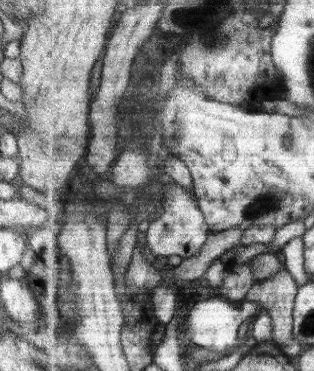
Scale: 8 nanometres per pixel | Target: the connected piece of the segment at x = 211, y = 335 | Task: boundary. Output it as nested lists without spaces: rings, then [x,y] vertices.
[[[222,295],[209,298],[207,300],[196,303],[195,307],[190,311],[188,319],[184,329],[184,335],[188,345],[198,345],[198,347],[204,347],[209,350],[215,350],[216,352],[229,351],[230,353],[245,349],[246,354],[254,350],[255,342],[246,340],[240,335],[240,327],[246,323],[246,321],[253,321],[260,314],[260,302],[252,300],[244,300],[241,302],[227,299]]]

